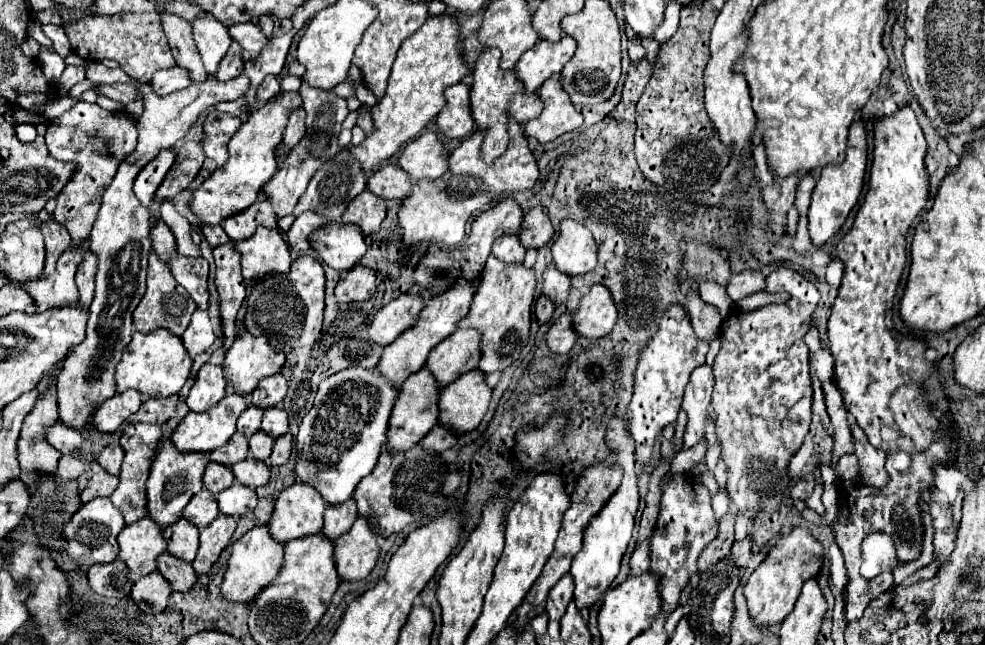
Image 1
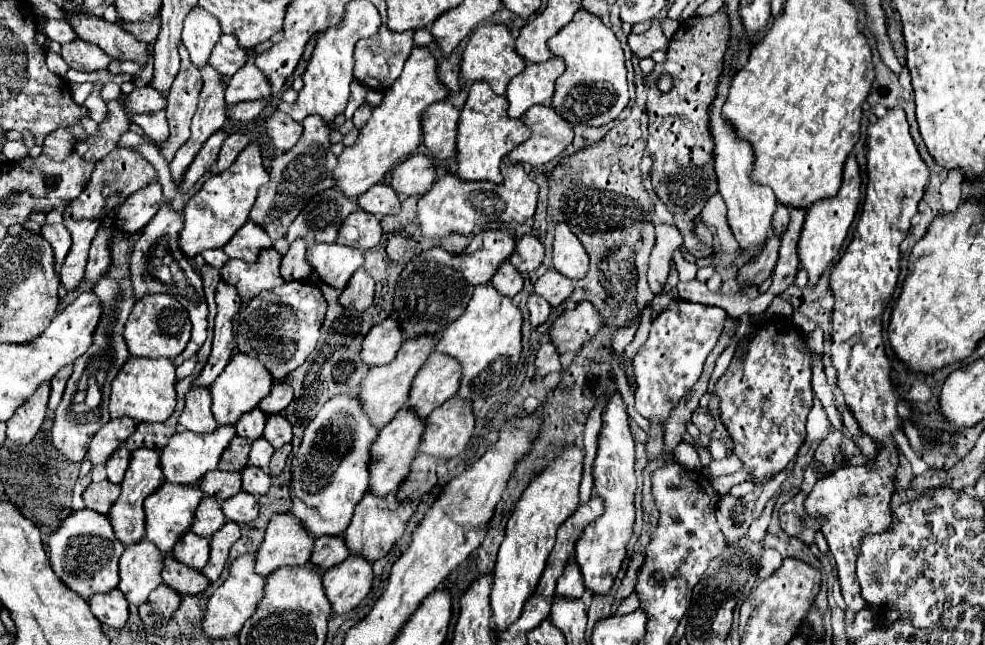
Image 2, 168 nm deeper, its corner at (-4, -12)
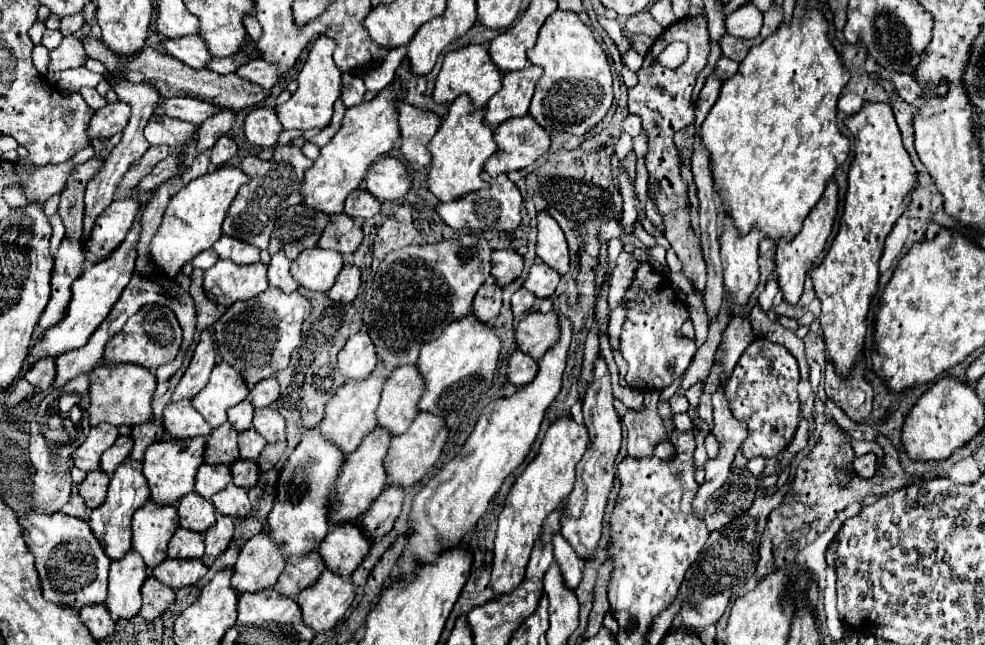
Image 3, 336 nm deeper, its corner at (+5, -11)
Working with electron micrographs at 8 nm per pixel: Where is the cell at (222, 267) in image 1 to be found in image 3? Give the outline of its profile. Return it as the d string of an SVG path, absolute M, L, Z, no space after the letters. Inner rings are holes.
M201 332L201 340L195 348L193 360L191 360L187 372L183 374L181 382L177 384L171 400L175 402L181 398L193 398L209 382L209 374L215 364L217 364L217 350L215 350L213 334Z

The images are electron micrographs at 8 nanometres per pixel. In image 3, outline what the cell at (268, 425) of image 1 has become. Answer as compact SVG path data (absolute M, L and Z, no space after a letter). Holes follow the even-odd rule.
M257 408L253 418L253 428L269 442L285 440L285 420L275 408Z

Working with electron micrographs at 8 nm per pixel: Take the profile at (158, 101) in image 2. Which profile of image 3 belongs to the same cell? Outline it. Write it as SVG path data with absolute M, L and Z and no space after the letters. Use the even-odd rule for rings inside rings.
M113 102L107 104L105 108L97 110L95 116L91 118L89 124L89 138L99 138L99 136L113 136L117 132L123 132L131 116L131 106L125 102Z

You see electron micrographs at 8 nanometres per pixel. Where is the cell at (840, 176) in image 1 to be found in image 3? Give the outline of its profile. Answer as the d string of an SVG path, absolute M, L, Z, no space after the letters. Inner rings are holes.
M831 180L819 200L819 204L811 210L811 216L807 216L807 220L803 222L803 228L799 232L799 236L791 238L791 240L779 240L777 242L777 276L779 276L779 288L785 294L785 300L789 304L795 304L801 294L803 294L803 282L807 276L807 270L815 268L815 264L819 262L819 258L823 256L827 238L833 232L833 224L835 224L835 216L837 216L837 206L839 206L839 186L835 180Z

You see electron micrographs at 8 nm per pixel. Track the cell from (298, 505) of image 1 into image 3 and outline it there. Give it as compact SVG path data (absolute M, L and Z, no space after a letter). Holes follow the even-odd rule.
M267 530L255 534L239 552L231 578L239 592L259 592L273 586L285 568L283 544L275 542Z

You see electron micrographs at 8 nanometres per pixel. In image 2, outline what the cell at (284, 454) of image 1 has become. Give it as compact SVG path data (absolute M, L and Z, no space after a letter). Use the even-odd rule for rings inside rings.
M284 445L284 447L280 447L280 449L276 449L274 451L274 455L272 455L272 461L270 461L270 475L280 475L282 473L282 469L284 469L284 465L286 465L286 459L288 459L288 455L290 455L290 449L292 449L292 445Z

